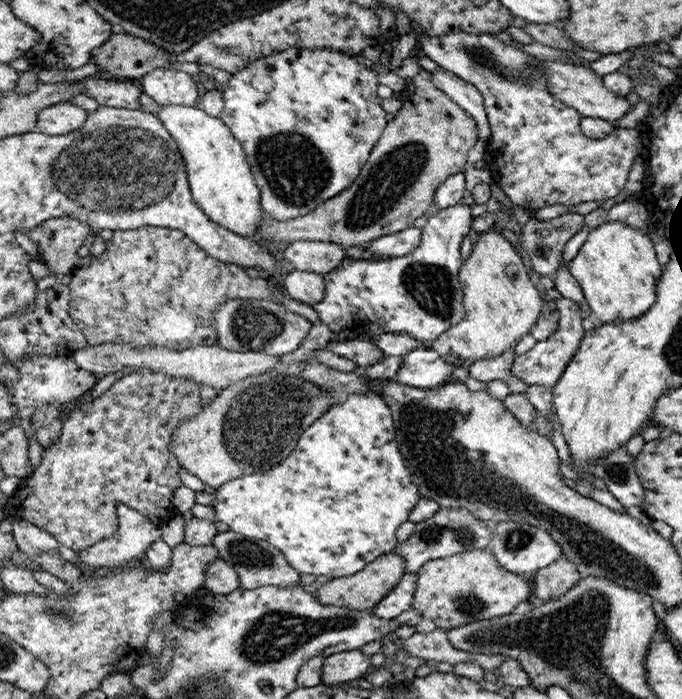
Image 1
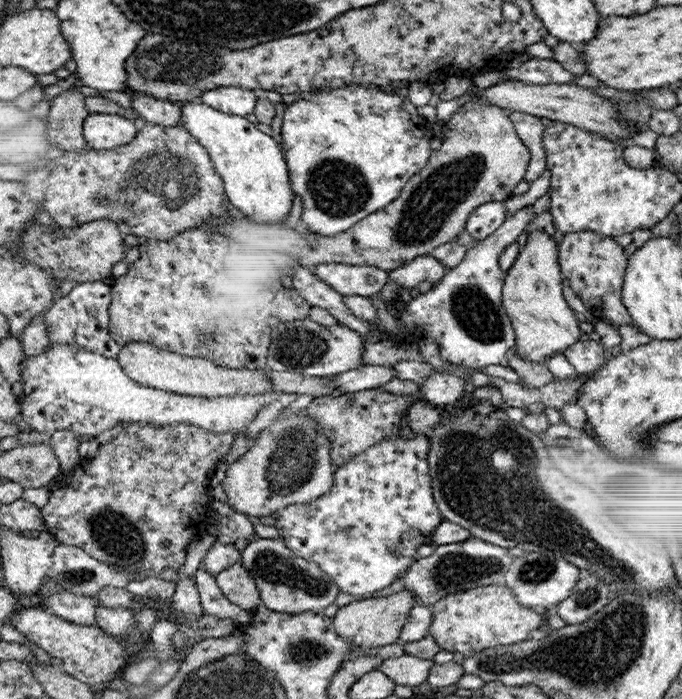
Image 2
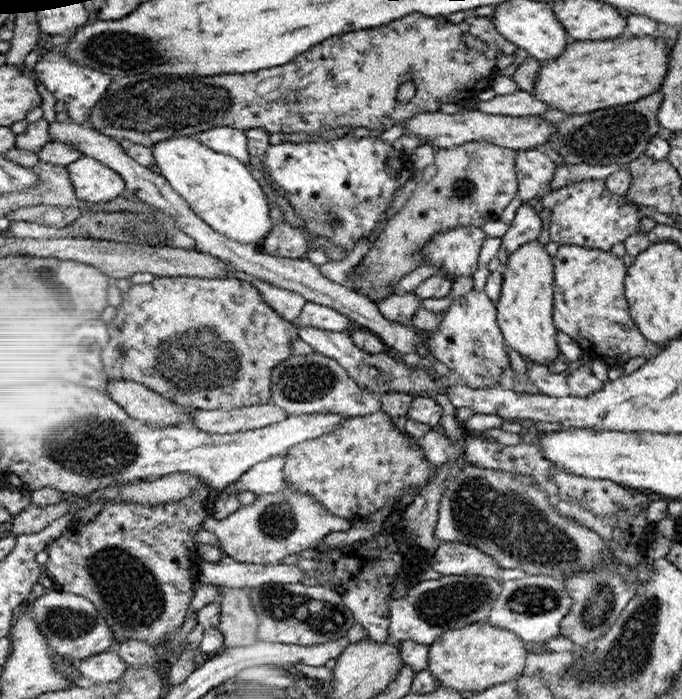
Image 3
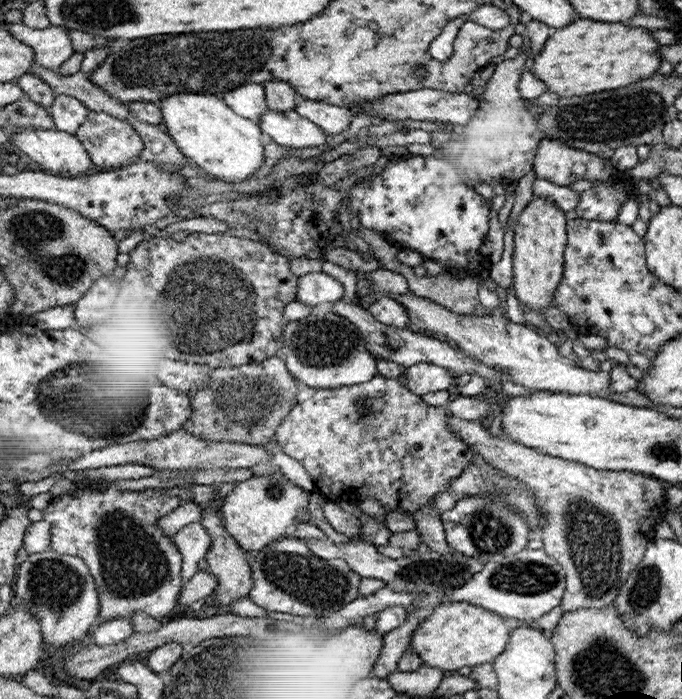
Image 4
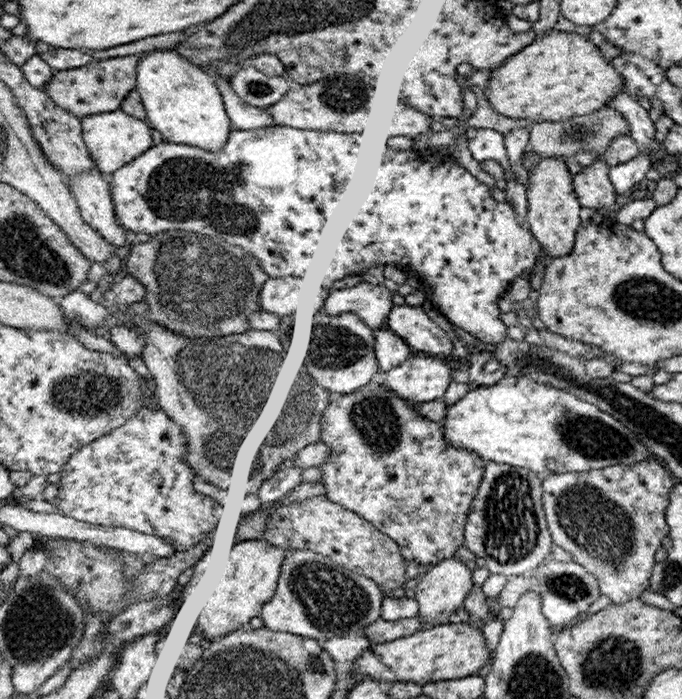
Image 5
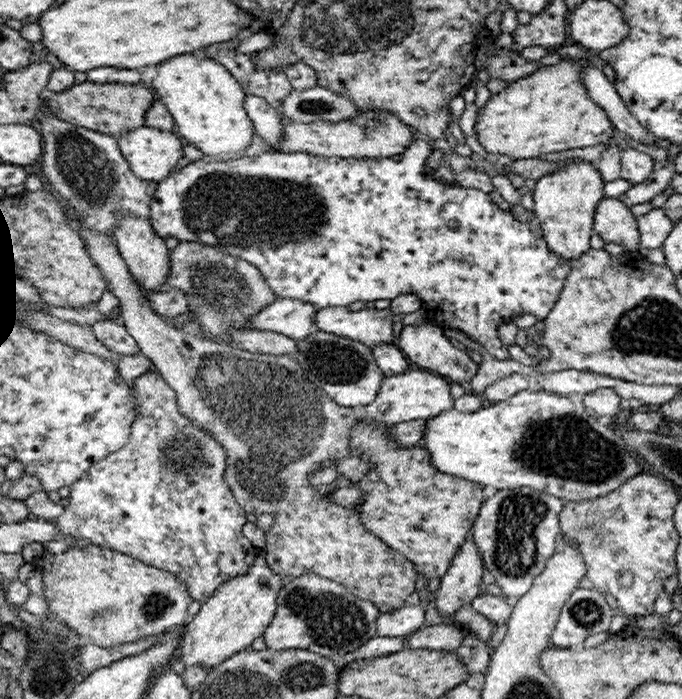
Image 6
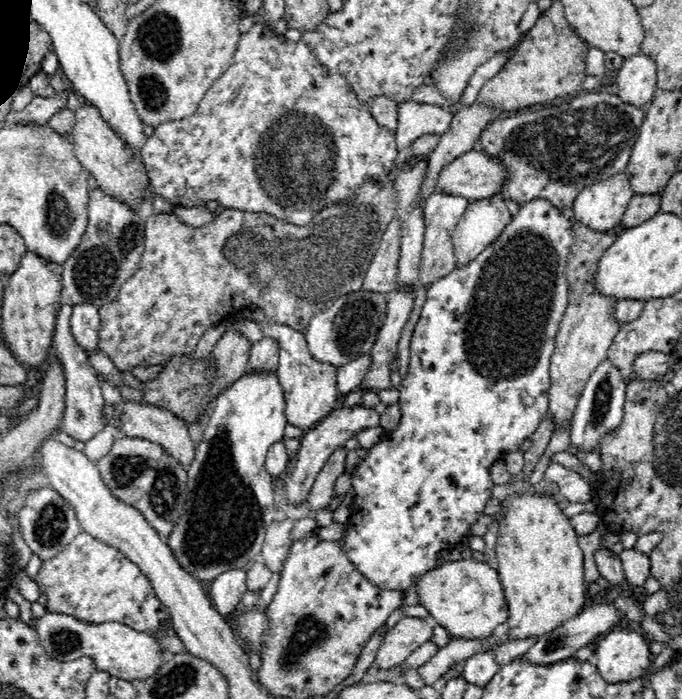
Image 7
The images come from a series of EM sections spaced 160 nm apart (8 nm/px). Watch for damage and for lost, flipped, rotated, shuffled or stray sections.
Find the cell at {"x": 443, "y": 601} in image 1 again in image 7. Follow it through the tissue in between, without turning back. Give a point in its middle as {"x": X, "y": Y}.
{"x": 31, "y": 296}

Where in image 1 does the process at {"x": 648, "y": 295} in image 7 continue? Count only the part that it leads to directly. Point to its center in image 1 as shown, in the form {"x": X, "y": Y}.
{"x": 222, "y": 179}

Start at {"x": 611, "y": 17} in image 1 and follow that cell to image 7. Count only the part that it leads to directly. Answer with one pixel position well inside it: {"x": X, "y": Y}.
{"x": 541, "y": 570}

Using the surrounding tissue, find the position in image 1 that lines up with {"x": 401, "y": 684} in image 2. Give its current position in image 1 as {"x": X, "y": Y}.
{"x": 378, "y": 663}

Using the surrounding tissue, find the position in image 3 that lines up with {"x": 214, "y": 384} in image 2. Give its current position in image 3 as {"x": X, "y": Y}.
{"x": 210, "y": 423}

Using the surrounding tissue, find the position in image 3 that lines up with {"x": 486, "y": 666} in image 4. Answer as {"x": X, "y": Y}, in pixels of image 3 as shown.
{"x": 493, "y": 694}

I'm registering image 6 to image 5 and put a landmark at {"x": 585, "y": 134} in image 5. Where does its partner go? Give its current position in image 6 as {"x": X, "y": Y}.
{"x": 601, "y": 157}

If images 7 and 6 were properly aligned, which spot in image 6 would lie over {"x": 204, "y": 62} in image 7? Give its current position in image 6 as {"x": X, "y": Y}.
{"x": 110, "y": 569}

